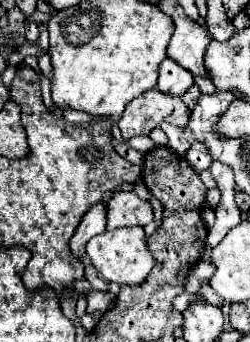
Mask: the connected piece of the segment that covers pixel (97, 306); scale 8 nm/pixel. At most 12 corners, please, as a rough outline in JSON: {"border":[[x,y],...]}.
{"border":[[110,292],[86,296],[88,312],[108,312],[116,304]]}

